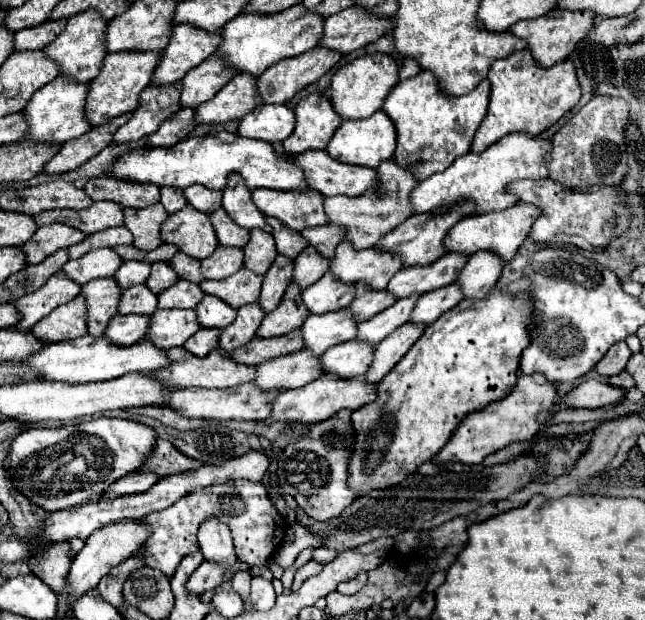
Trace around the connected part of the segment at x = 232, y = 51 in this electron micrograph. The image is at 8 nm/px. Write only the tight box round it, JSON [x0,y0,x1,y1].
[215,5,323,77]

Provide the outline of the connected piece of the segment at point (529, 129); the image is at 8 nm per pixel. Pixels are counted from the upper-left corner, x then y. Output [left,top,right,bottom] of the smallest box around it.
[471,49,581,153]

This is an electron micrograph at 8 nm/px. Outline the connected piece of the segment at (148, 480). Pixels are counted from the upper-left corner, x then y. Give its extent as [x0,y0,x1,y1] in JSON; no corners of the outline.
[105,471,159,495]

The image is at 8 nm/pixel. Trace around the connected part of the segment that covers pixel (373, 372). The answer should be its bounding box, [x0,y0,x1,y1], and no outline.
[365,323,425,383]

